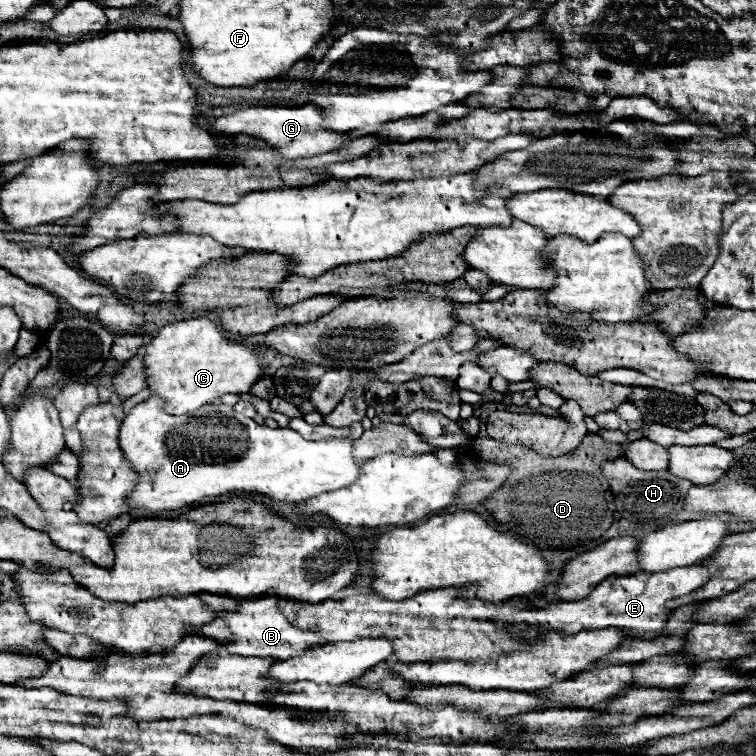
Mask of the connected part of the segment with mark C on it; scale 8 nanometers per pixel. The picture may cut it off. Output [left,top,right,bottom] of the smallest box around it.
[142,316,260,416]

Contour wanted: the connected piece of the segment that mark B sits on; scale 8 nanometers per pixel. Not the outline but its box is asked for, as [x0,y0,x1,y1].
[200,596,324,660]

